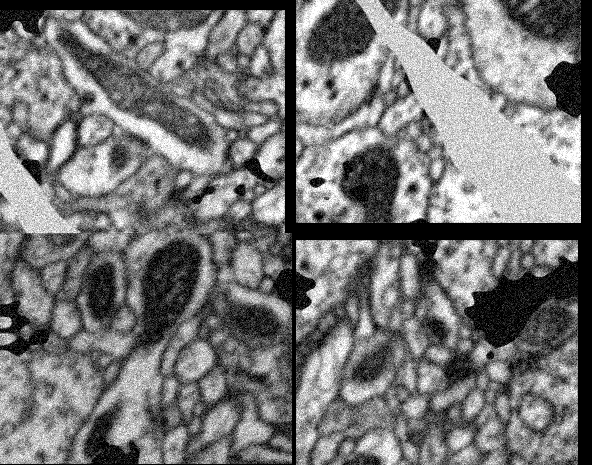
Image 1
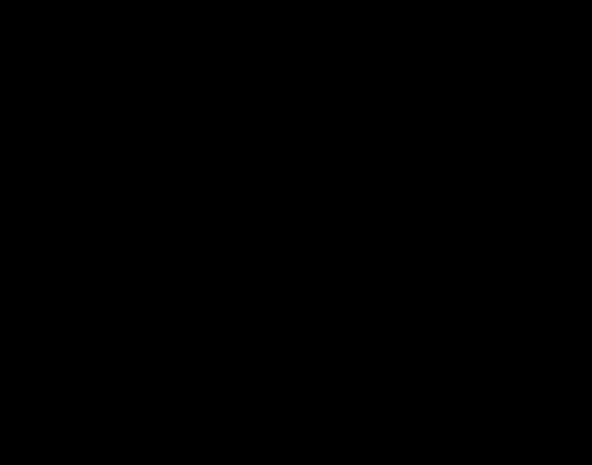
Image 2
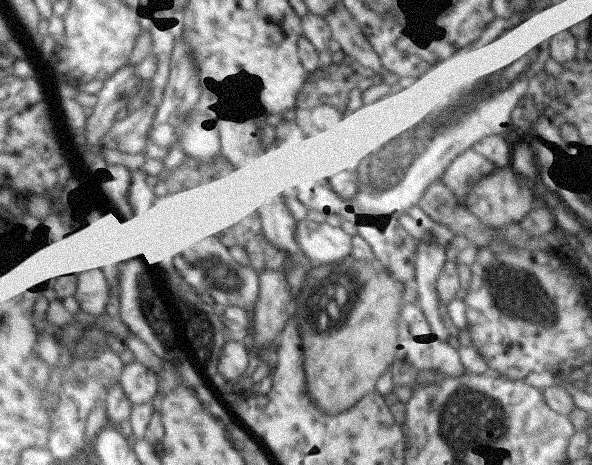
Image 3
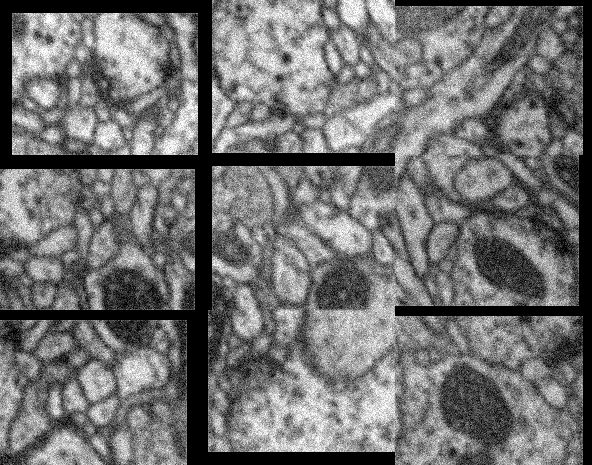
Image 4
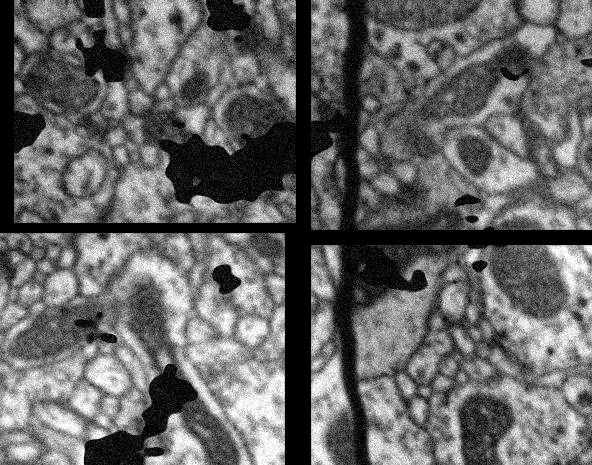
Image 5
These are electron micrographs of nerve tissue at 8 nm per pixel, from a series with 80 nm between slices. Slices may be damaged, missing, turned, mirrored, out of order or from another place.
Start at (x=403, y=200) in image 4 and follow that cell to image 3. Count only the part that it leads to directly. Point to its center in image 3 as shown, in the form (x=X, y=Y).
(x=431, y=257)

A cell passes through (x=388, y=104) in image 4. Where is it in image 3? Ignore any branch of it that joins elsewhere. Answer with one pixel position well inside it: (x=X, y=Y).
(x=323, y=119)

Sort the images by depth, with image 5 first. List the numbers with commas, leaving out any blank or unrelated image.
5, 1, 3, 4

